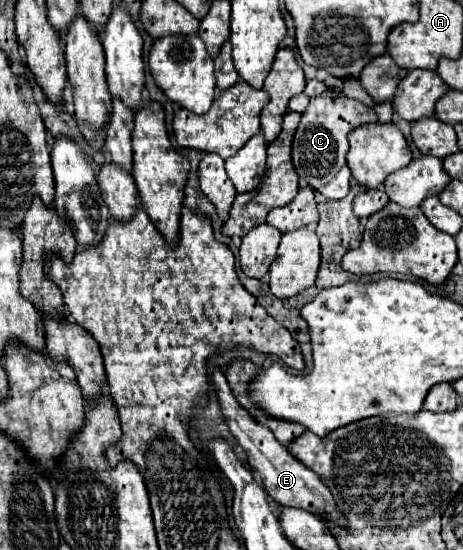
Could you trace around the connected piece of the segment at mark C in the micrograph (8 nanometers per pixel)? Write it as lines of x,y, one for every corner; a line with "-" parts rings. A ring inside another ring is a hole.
326,90
318,98
310,98
308,108
302,114
302,120
296,128
292,142
292,164
300,178
304,178
314,190
330,200
340,200
350,190
350,168
346,164
348,154
348,132
354,128
376,122
372,108
344,96
338,90

